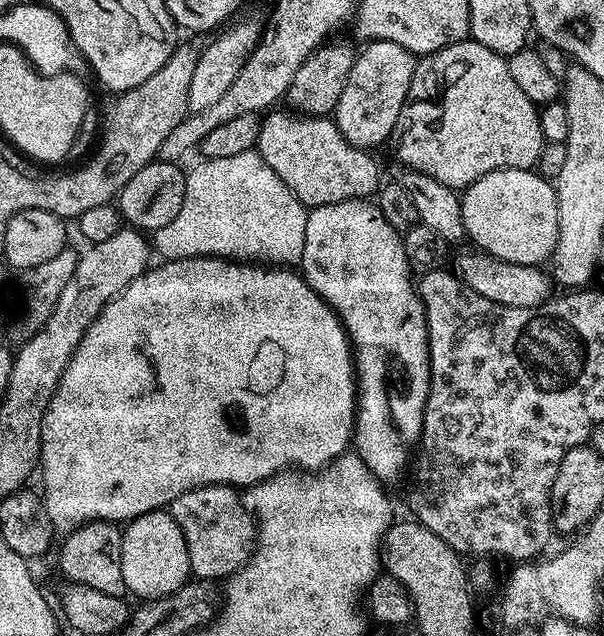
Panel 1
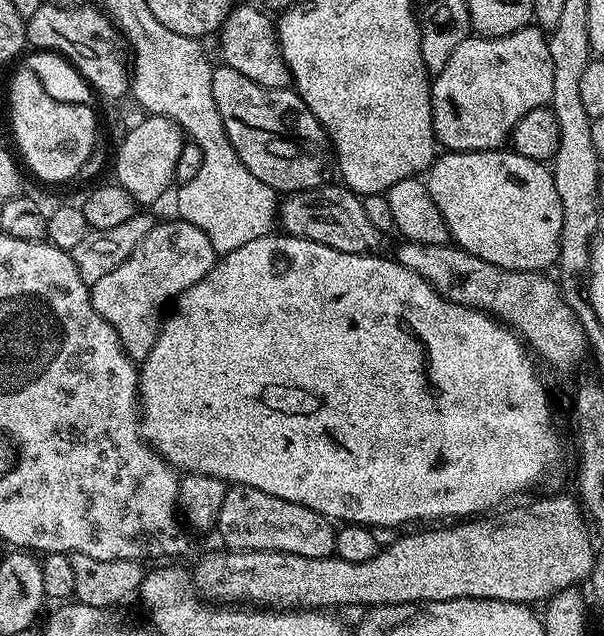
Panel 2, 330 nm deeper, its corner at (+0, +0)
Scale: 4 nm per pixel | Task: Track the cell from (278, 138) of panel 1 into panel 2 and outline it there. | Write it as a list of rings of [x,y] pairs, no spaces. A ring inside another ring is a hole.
[[[216,66],[212,70],[212,89],[226,134],[238,158],[242,158],[246,170],[250,170],[250,174],[254,174],[258,182],[266,182],[266,186],[276,189],[277,193],[291,194],[321,187],[329,179],[328,171],[331,168],[333,171],[334,168],[334,149],[328,134],[318,122],[318,118],[314,118],[306,102],[302,102],[300,95],[291,87],[258,86],[258,82],[250,82],[250,78],[246,78],[246,74],[238,74],[238,70]]]

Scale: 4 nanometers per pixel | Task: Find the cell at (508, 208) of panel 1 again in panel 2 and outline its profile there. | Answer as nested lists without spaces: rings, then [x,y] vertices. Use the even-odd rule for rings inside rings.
[[[511,150],[490,152],[449,152],[437,155],[431,161],[432,168],[426,172],[428,193],[438,206],[448,227],[449,237],[472,256],[506,270],[538,272],[548,270],[560,258],[560,235],[562,234],[562,202],[554,186],[549,165],[531,160]]]

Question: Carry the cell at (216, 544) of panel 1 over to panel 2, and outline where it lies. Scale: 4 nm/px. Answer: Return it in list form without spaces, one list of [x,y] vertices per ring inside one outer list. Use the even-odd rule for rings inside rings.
[[[233,484],[225,491],[215,531],[220,532],[229,549],[238,552],[285,552],[302,554],[302,558],[326,558],[336,550],[337,529],[328,517],[245,484]]]

